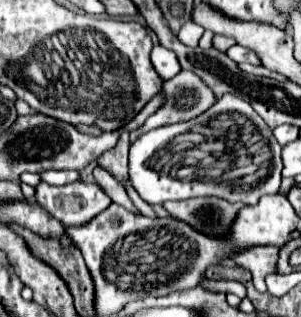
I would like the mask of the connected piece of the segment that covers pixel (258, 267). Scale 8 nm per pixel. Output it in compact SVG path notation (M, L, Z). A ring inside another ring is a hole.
M257 246L257 248L245 248L245 252L237 252L233 256L233 262L241 268L247 268L253 274L253 284L259 292L266 292L265 276L275 272L277 264L277 246Z

